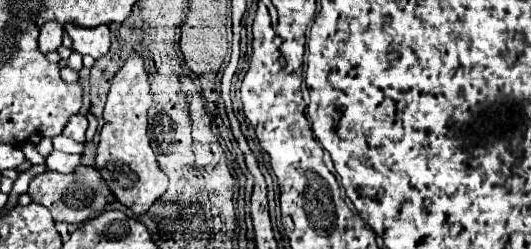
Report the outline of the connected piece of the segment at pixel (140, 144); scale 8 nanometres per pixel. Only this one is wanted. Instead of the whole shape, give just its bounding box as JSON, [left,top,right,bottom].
[95,51,167,215]

